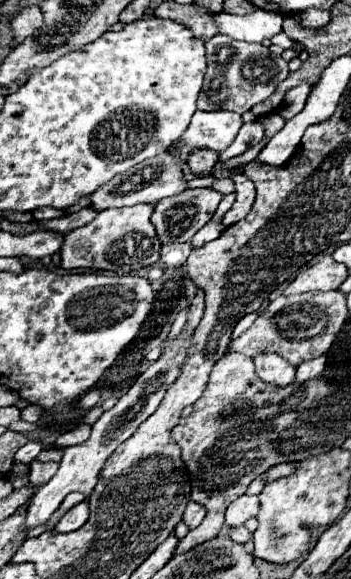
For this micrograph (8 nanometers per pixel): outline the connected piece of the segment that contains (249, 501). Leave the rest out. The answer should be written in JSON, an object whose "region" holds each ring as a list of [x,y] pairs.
{"region":[[[242,495],[238,497],[234,503],[230,503],[228,511],[226,511],[226,527],[236,527],[242,525],[246,519],[254,517],[260,509],[258,497],[250,497],[250,495]]]}

